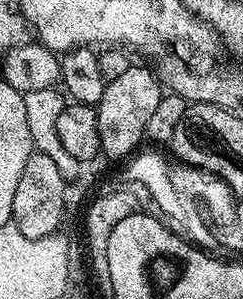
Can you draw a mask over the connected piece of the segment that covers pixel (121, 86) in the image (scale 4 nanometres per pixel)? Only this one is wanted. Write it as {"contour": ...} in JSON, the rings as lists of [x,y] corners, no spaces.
{"contour":[[[132,64],[118,80],[108,82],[98,106],[95,107],[100,151],[111,158],[130,159],[140,149],[139,141],[144,141],[149,116],[153,116],[157,104],[161,104],[164,93],[164,87],[159,87],[154,72],[139,64]]]}

